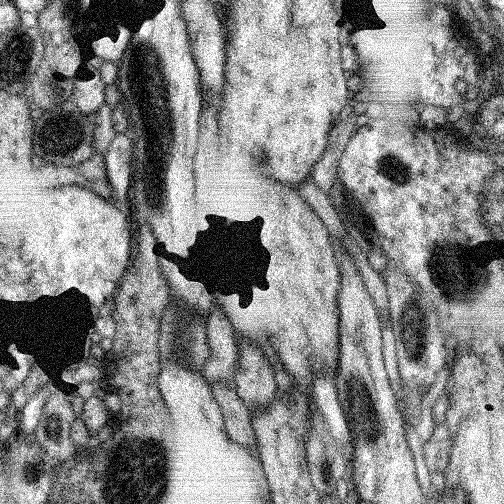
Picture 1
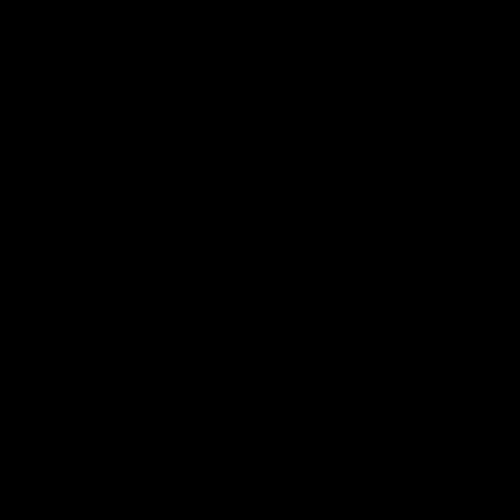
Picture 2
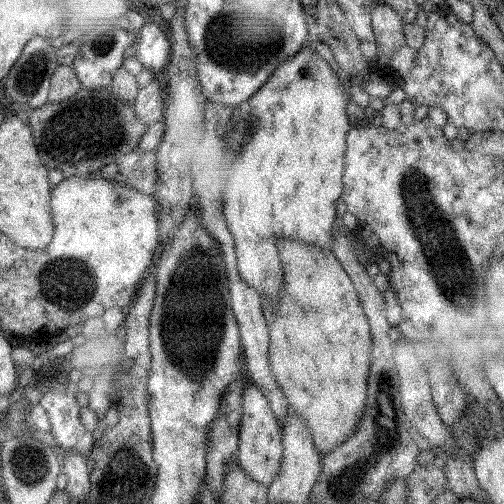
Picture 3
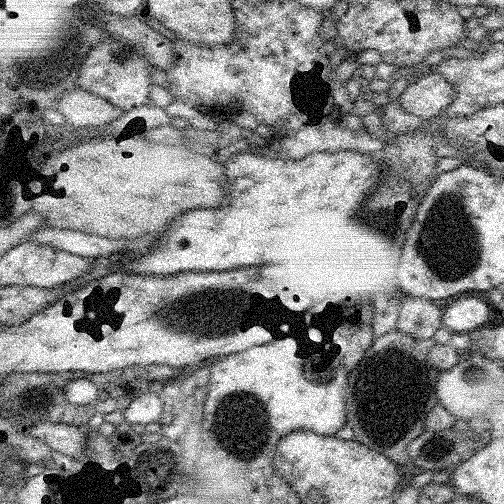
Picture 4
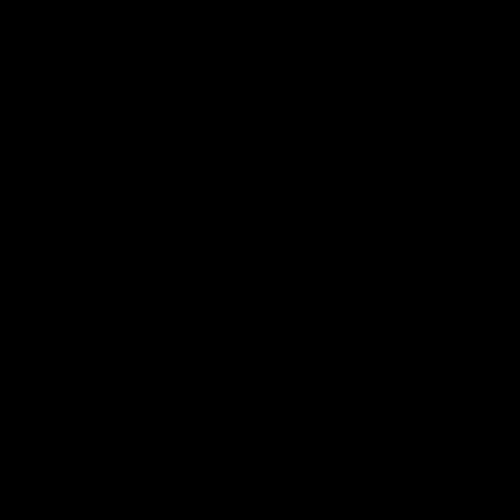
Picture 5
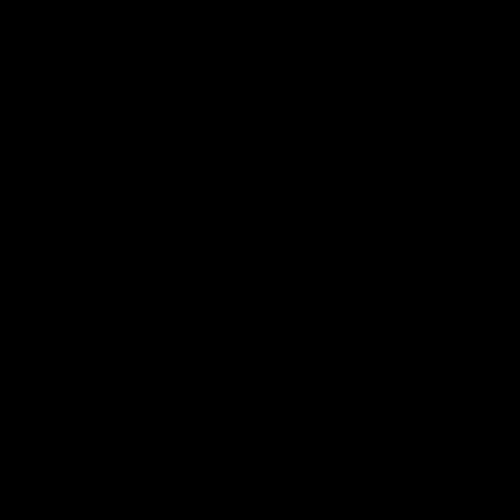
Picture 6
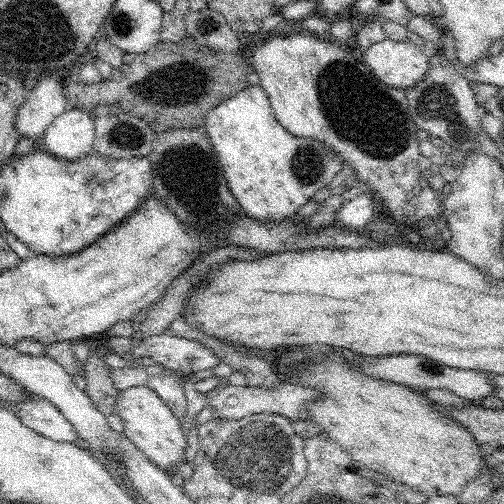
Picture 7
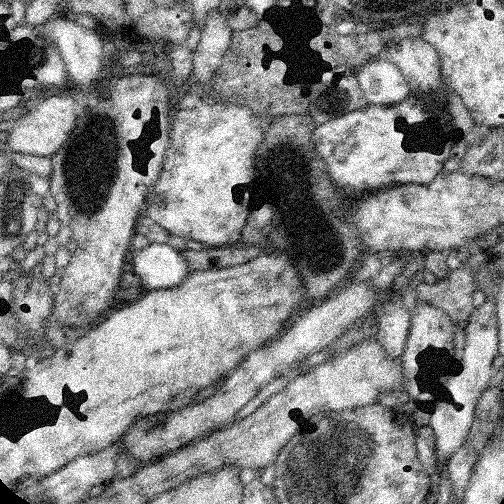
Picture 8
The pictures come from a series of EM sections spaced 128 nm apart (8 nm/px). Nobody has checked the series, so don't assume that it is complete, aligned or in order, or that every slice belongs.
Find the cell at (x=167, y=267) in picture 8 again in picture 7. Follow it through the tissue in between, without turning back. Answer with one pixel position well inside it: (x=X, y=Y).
(x=357, y=212)

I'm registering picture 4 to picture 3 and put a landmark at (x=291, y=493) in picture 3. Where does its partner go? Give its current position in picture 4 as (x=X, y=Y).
(x=7, y=240)

